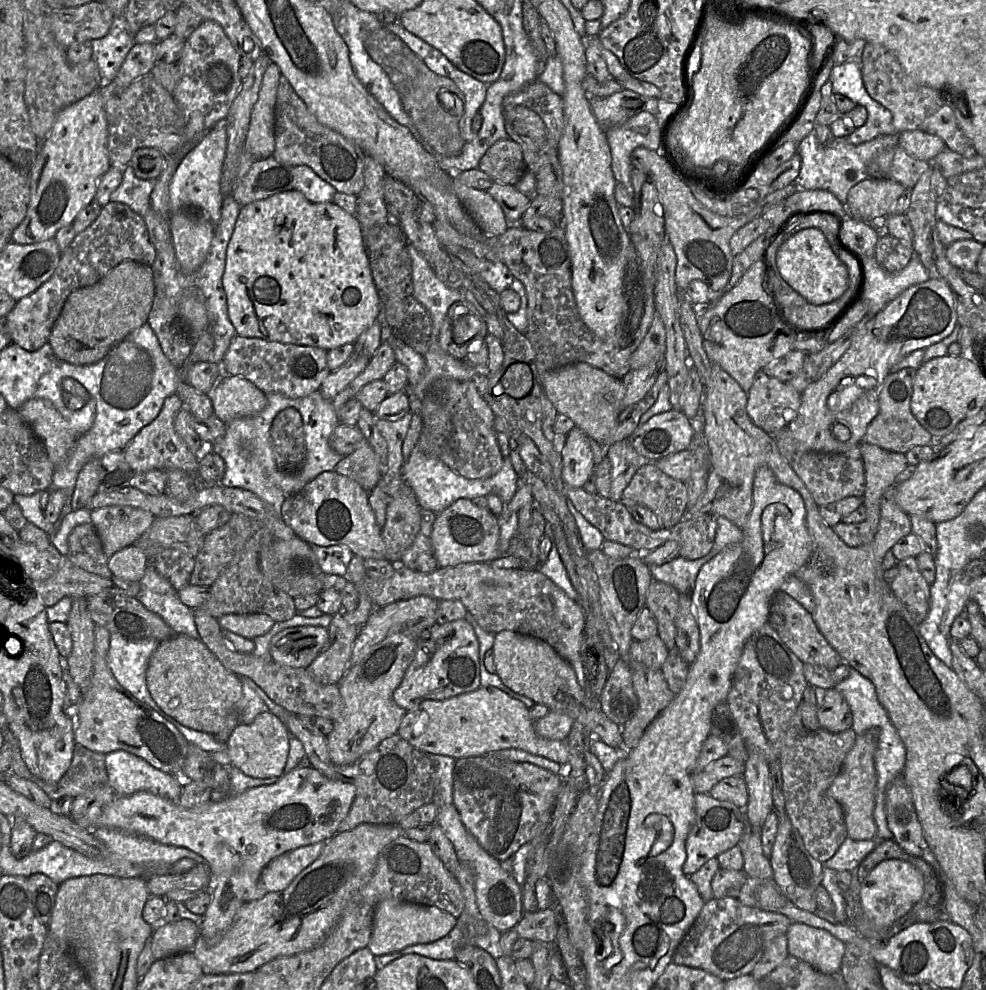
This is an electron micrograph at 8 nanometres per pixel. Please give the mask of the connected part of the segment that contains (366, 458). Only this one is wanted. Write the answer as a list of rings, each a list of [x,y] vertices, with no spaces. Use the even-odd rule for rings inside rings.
[[[363,441],[352,454],[343,456],[334,471],[354,480],[369,493],[386,473],[386,464],[369,443]]]

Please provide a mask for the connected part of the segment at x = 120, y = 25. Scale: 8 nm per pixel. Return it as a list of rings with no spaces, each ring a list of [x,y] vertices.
[[[118,15],[104,37],[91,41],[92,59],[98,66],[103,84],[115,79],[128,52],[136,44],[134,36],[125,16]]]

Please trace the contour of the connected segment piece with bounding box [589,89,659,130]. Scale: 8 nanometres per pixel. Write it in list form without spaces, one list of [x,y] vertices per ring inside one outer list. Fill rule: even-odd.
[[[623,89],[607,97],[590,97],[589,102],[596,120],[604,130],[607,130],[624,123],[641,111],[656,116],[659,99]]]

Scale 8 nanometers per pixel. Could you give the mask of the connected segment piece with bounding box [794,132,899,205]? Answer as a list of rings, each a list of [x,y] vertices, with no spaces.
[[[812,132],[798,144],[797,154],[801,157],[801,167],[794,185],[798,189],[827,190],[835,195],[843,205],[846,205],[849,190],[868,178],[867,167],[871,160],[886,149],[898,147],[898,141],[898,134],[890,134],[879,135],[860,145],[849,143],[847,138],[834,139],[830,144],[822,145]]]

